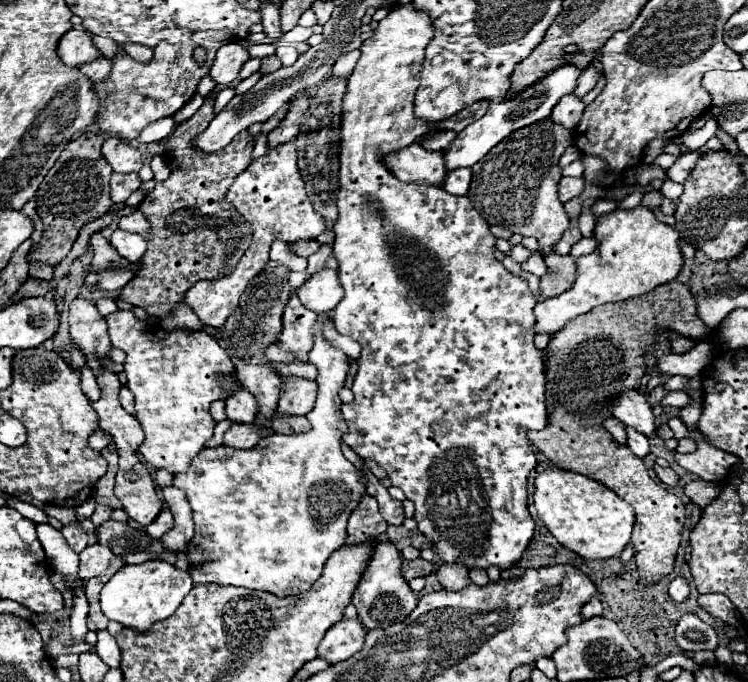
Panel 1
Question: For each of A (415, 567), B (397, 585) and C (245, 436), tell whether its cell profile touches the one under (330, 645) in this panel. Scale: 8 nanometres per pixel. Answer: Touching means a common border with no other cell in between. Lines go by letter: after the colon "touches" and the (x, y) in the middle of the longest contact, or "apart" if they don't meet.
A: apart
B: touches (362, 624)
C: apart

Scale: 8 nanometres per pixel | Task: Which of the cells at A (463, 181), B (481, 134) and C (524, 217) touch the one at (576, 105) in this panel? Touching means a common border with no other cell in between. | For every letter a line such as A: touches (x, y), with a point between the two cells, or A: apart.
A: apart
B: touches (558, 102)
C: touches (560, 125)

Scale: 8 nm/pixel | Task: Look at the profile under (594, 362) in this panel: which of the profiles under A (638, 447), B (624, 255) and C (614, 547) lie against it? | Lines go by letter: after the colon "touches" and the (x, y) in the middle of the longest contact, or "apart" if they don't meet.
A: touches (632, 452)
B: touches (610, 302)
C: touches (608, 489)

